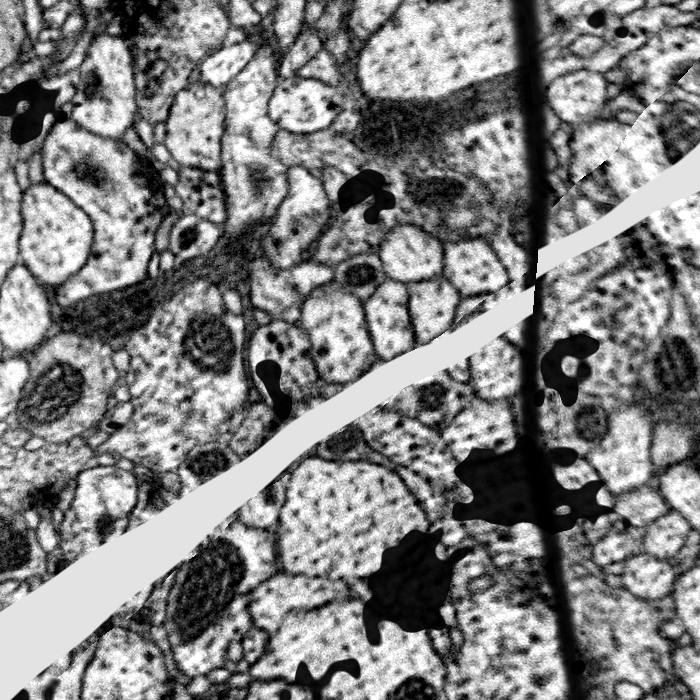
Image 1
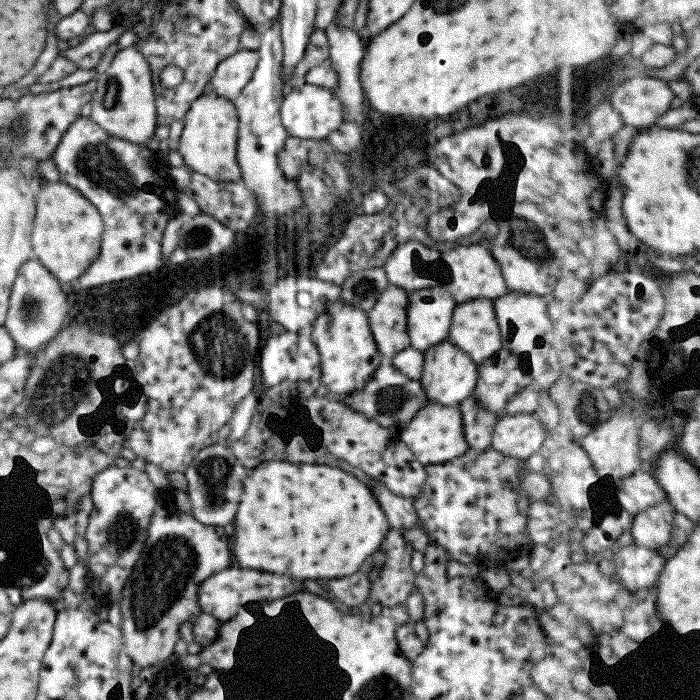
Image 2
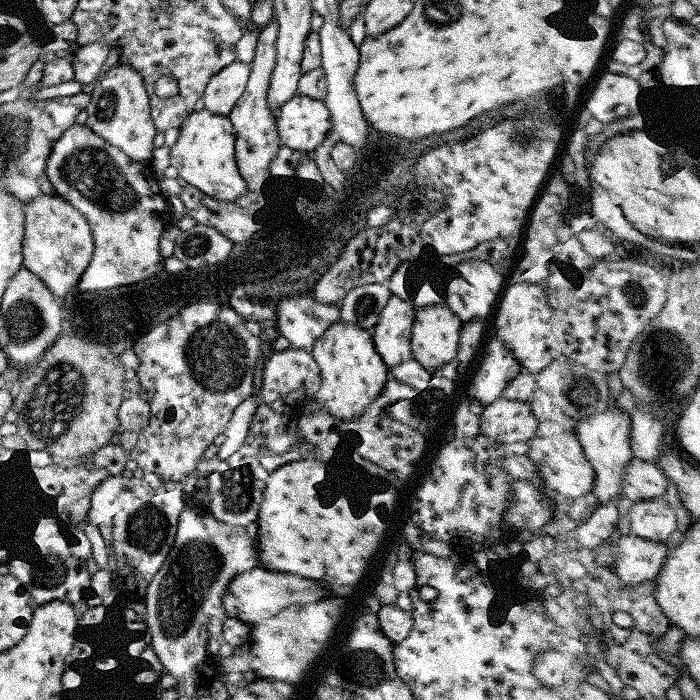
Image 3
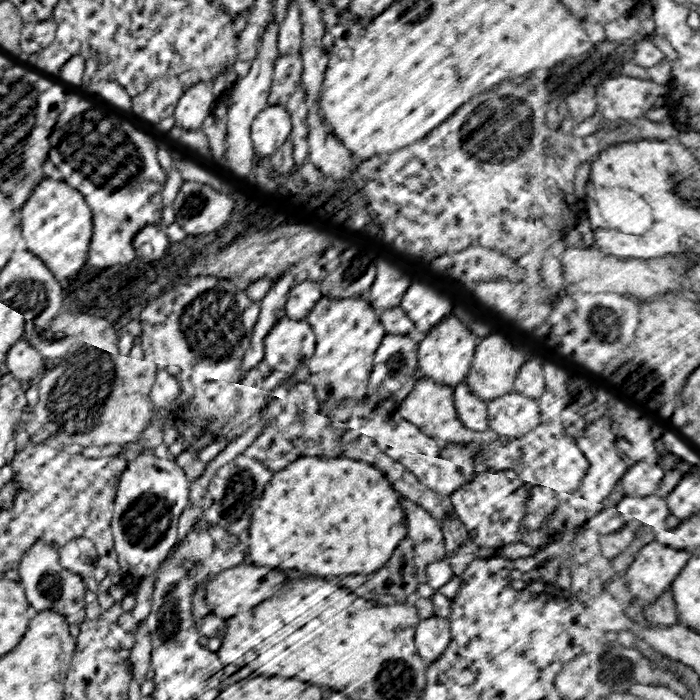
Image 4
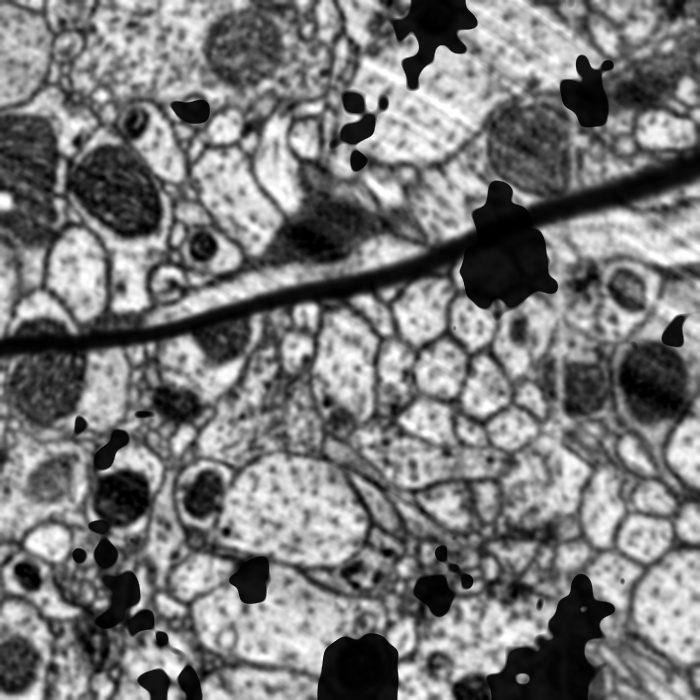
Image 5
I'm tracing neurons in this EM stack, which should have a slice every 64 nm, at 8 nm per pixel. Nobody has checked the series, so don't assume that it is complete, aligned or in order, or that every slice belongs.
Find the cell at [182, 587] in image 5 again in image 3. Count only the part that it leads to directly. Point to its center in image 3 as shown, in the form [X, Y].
[257, 595]

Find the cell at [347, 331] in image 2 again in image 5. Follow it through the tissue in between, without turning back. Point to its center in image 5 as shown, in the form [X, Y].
[343, 384]

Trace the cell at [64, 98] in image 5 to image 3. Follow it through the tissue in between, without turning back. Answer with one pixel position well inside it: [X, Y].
[6, 146]

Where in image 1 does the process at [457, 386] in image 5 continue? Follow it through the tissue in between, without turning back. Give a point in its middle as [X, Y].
[497, 369]

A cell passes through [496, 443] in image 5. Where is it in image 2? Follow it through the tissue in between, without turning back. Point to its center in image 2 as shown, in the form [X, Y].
[516, 436]

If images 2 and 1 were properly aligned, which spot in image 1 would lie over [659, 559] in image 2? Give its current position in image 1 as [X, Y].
[668, 575]

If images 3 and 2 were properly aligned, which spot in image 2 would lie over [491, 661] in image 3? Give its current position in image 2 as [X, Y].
[494, 675]

